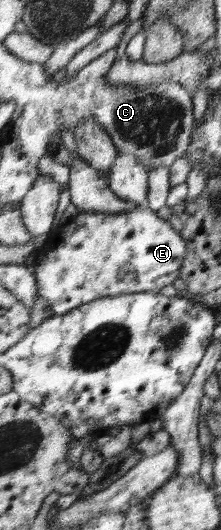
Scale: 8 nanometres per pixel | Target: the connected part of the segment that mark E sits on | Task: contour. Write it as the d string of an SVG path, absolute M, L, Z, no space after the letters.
M146 204L136 207L131 213L79 211L77 216L66 224L66 233L60 236L55 246L40 249L32 266L36 275L38 295L51 304L53 316L71 312L80 305L103 297L115 297L125 293L158 293L178 278L187 255L187 242L182 234Z

